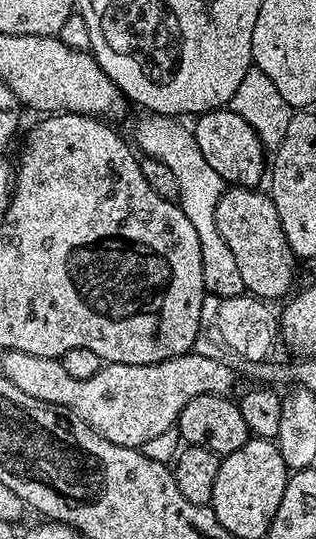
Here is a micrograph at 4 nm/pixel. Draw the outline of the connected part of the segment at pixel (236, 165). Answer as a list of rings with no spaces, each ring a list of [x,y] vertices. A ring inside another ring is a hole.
[[[230,108],[200,113],[196,120],[197,125],[192,125],[191,131],[211,170],[215,170],[215,174],[219,174],[226,185],[258,187],[267,172],[267,150],[255,130]]]

